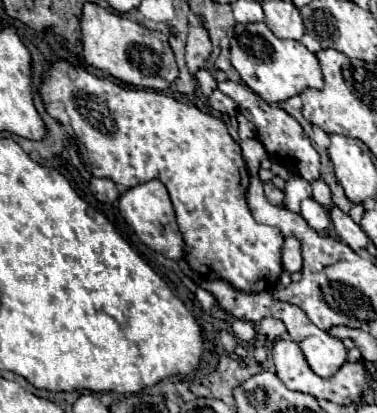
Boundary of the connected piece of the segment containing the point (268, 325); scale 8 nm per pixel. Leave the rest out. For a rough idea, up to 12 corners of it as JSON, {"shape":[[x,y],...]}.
{"shape":[[272,317],[258,321],[256,333],[270,341],[286,333],[284,323]]}

